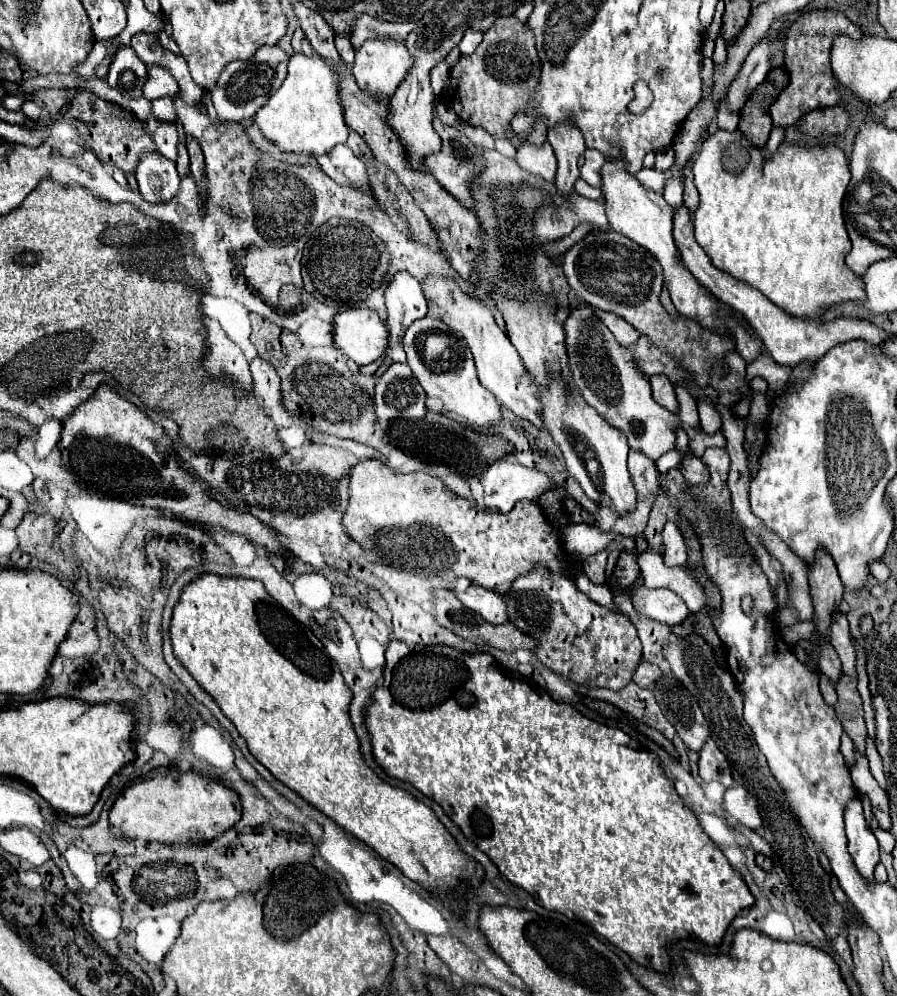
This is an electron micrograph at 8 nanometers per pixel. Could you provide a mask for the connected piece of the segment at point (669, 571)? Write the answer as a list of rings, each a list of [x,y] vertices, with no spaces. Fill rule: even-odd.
[[[646,550],[636,554],[636,562],[640,562],[642,586],[648,588],[668,588],[676,592],[690,612],[702,612],[706,608],[706,598],[700,584],[686,574],[684,568],[668,568],[662,562],[662,554],[656,550]]]

